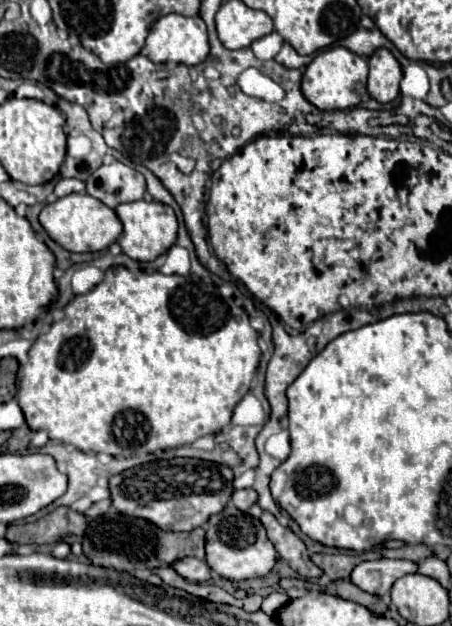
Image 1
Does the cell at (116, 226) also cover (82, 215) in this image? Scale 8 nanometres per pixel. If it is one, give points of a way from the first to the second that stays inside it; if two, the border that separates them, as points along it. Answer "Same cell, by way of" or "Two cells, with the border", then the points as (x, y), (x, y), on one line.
Same cell, by way of (105, 227)

